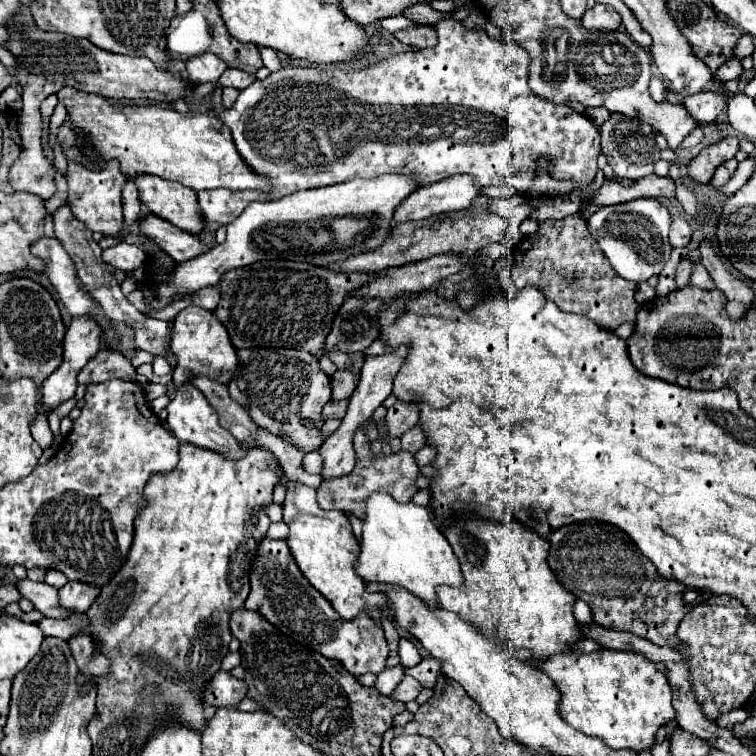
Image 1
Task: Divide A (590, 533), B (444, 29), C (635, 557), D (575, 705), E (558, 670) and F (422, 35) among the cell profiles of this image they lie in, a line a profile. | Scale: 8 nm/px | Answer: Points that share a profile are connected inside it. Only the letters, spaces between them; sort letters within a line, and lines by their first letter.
A C
B
D E
F

